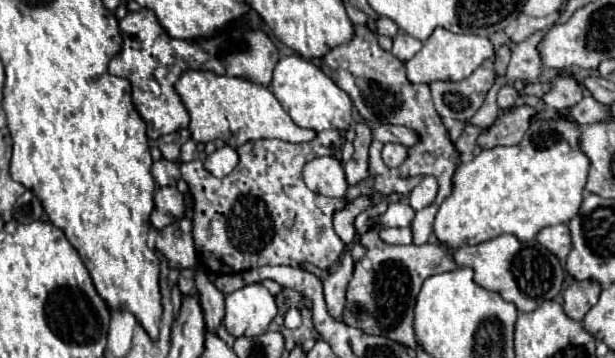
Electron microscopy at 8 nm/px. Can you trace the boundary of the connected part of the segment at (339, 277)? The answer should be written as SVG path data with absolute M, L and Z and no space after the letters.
M343 254L341 258L341 266L335 274L329 274L323 280L323 292L325 292L325 302L327 302L327 310L331 312L331 316L335 316L335 320L343 320L343 308L345 308L345 288L351 280L353 274L353 260L349 254Z

